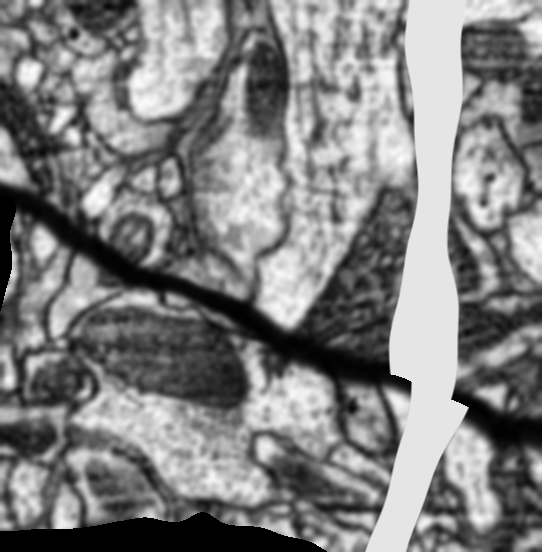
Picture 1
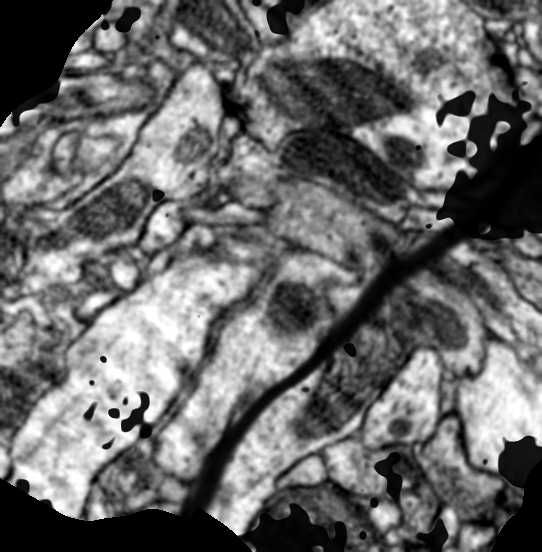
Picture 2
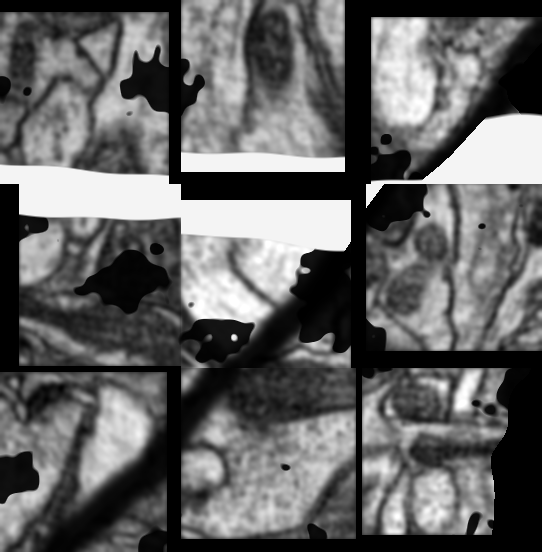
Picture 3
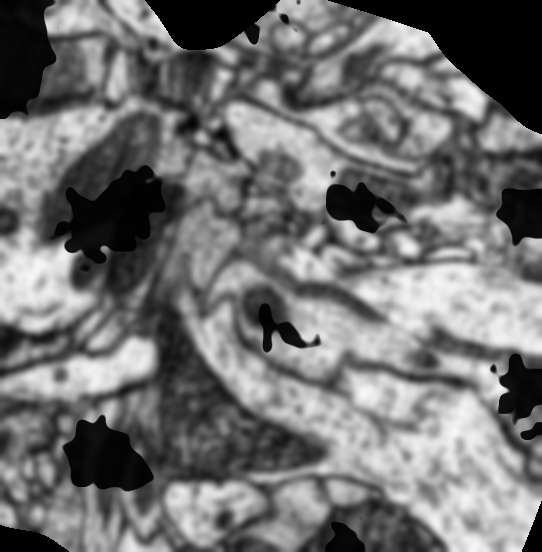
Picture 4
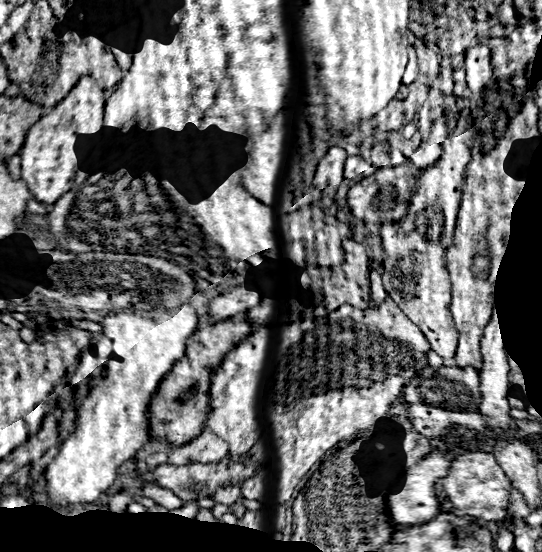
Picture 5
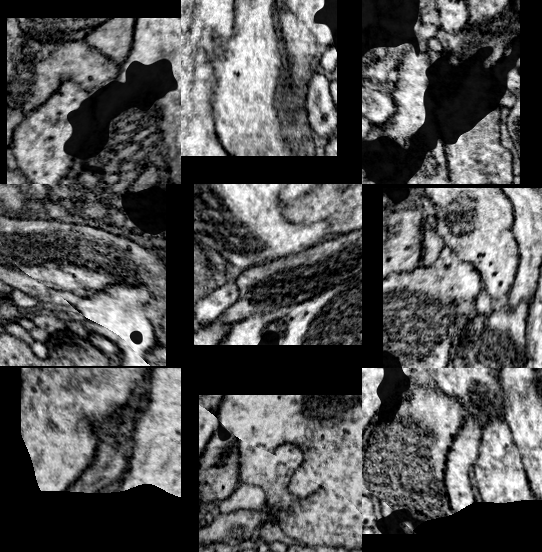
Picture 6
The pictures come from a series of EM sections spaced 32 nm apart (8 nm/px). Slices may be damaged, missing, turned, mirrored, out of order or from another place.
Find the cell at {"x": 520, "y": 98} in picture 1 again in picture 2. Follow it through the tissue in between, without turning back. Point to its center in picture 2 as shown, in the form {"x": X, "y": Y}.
{"x": 353, "y": 466}

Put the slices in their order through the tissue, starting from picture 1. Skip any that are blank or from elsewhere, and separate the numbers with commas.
1, 3, 5, 6, 4, 2

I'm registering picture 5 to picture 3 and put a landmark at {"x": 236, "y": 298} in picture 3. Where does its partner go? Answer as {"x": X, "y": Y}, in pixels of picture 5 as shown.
{"x": 250, "y": 214}

